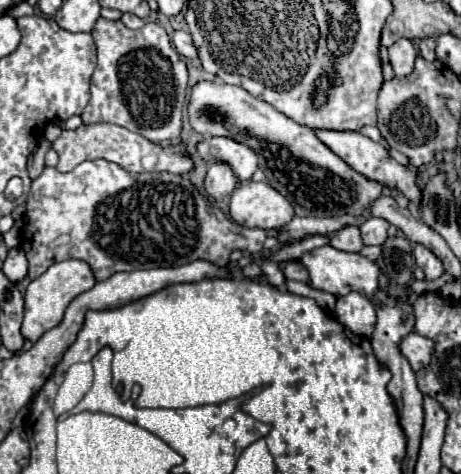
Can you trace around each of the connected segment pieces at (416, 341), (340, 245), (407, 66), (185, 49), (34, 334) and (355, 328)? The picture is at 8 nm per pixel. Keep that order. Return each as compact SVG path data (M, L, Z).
M410 332L406 338L400 340L398 344L402 356L410 362L412 370L418 372L430 362L430 352L434 350L434 344L430 344L430 338L424 338L416 332Z
M344 226L342 230L334 232L330 244L338 250L344 250L344 252L360 252L364 248L358 226Z
M400 38L396 40L390 48L390 64L396 72L396 76L408 76L414 70L414 58L416 58L416 48L412 46L412 42L408 38Z
M176 30L174 36L172 36L172 42L174 42L176 50L178 50L182 56L186 56L186 58L198 58L196 48L194 48L194 44L192 44L192 36L190 36L188 32Z
M64 260L58 264L52 264L42 276L38 276L36 280L32 280L26 288L24 294L24 322L22 322L22 336L30 342L36 342L46 330L52 330L54 326L58 326L64 318L64 310L66 306L82 292L90 290L96 284L94 274L90 270L90 266L82 260Z
M350 292L336 300L334 318L346 328L350 328L354 334L368 338L370 332L374 332L376 308L366 296L358 292Z

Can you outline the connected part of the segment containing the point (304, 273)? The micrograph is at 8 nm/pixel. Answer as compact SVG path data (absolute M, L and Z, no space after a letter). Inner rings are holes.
M300 260L280 262L280 270L284 272L286 278L292 278L292 280L298 280L298 282L304 282L304 284L308 284L308 280L310 280L308 270L304 268L304 264Z

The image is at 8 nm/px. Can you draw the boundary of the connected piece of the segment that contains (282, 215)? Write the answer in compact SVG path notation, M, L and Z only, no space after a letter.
M266 182L238 186L230 196L230 218L244 228L280 228L294 218L292 204Z

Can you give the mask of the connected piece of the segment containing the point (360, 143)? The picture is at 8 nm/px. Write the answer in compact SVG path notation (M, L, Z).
M316 132L316 136L336 154L340 156L352 170L356 170L358 174L366 176L368 180L374 180L374 182L380 182L384 188L396 188L398 192L402 192L408 200L416 202L420 206L420 200L422 200L422 188L416 184L416 172L398 164L390 154L388 150L370 140L368 136L362 136L360 132Z

